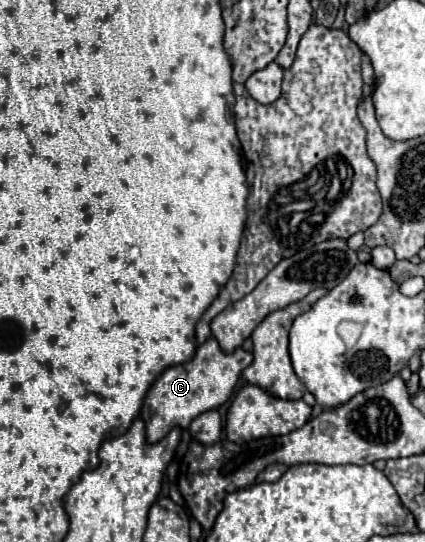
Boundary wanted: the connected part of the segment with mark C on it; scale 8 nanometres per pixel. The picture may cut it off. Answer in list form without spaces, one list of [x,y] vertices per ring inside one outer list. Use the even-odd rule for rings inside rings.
[[[208,338],[204,344],[198,346],[196,356],[190,362],[170,366],[168,370],[164,370],[162,376],[148,390],[142,408],[148,442],[162,440],[174,426],[188,428],[190,422],[202,412],[222,406],[232,396],[232,390],[242,370],[248,368],[252,360],[254,360],[252,352],[246,352],[244,348],[236,348],[234,352],[226,354],[220,350],[216,338]]]

